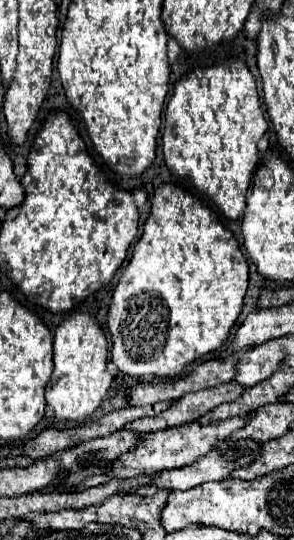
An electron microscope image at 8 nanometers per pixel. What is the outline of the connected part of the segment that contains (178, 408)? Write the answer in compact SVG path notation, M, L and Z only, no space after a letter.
M229 382L229 384L209 388L209 390L185 394L183 398L175 400L167 410L159 412L157 416L151 416L151 418L145 416L135 422L129 422L125 430L143 434L143 432L157 432L157 430L165 430L171 426L181 426L185 422L193 422L201 418L203 414L207 414L209 410L213 410L215 406L223 402L233 402L233 398L239 398L243 390L245 388L237 386L235 382Z

